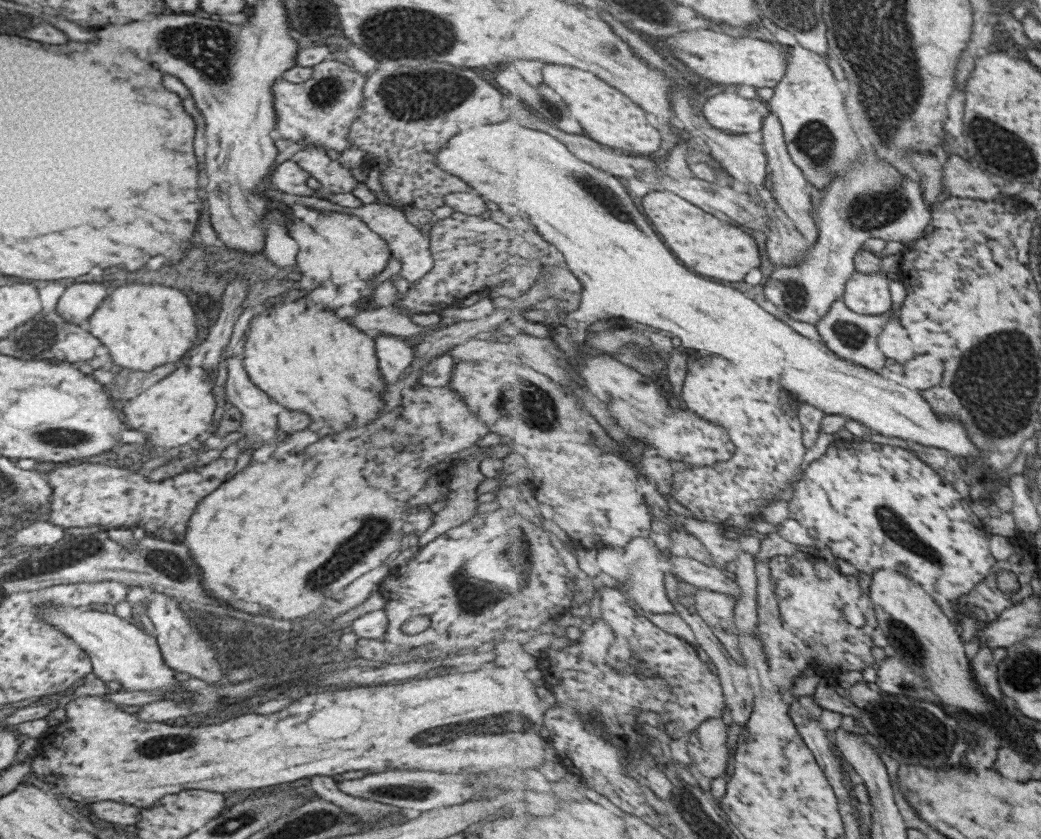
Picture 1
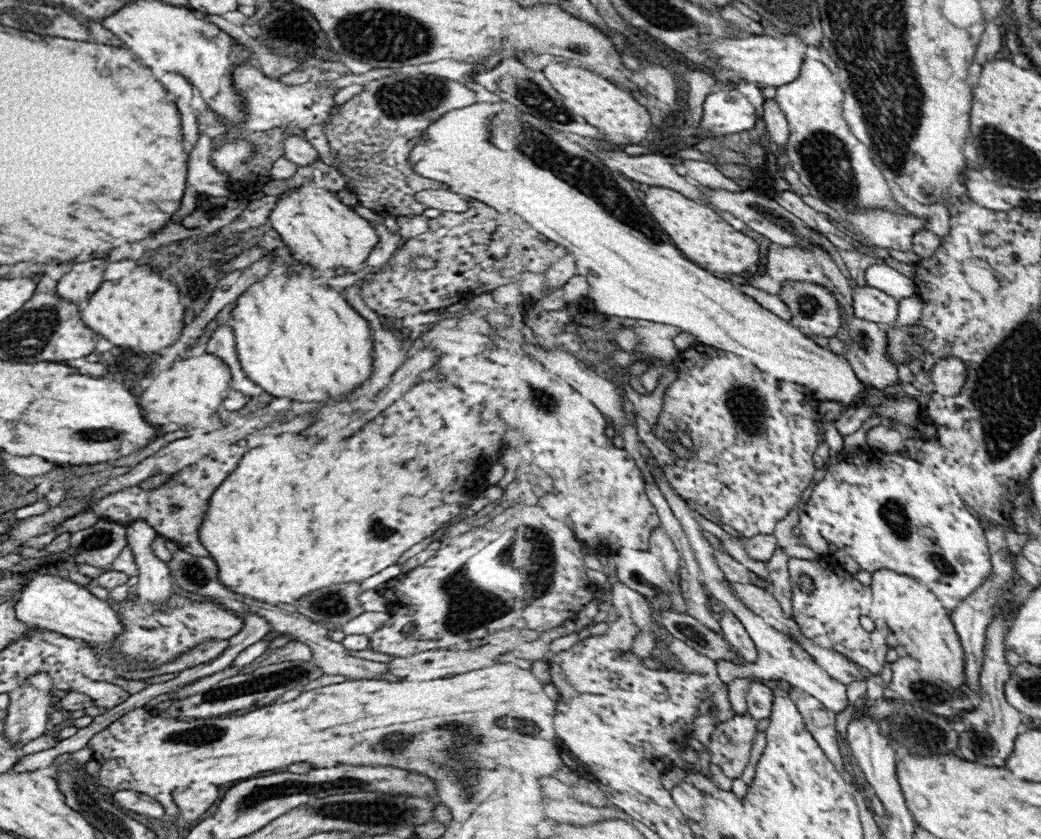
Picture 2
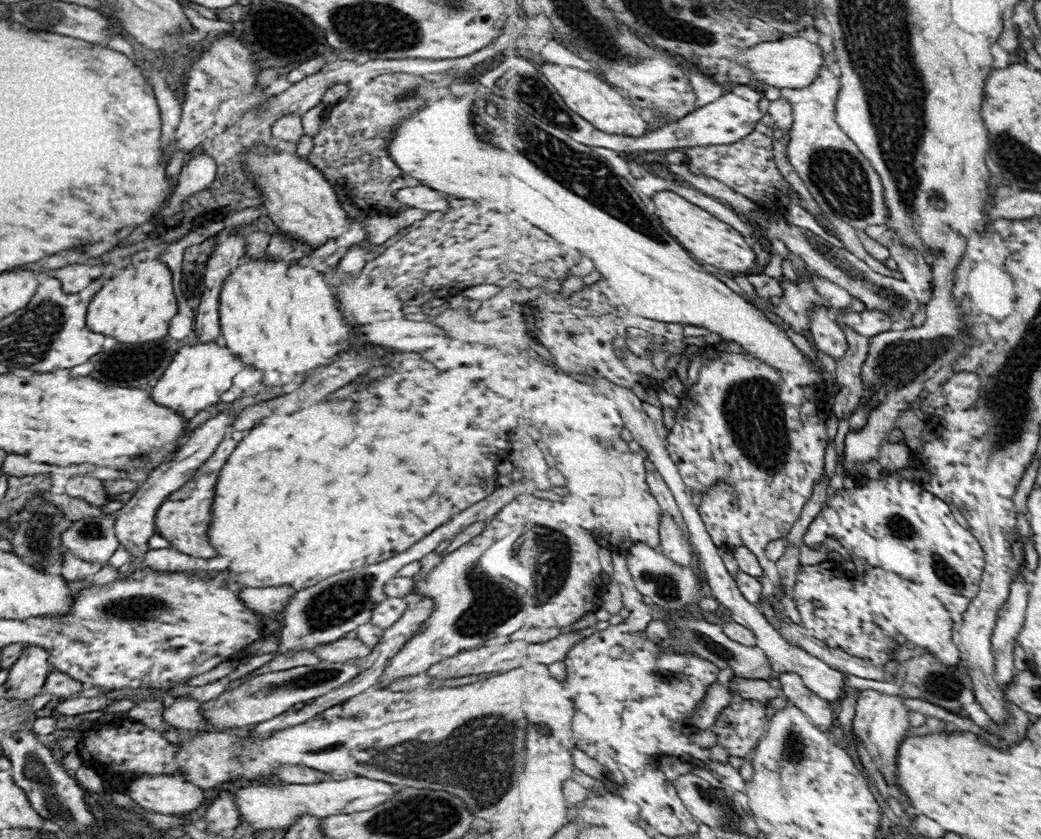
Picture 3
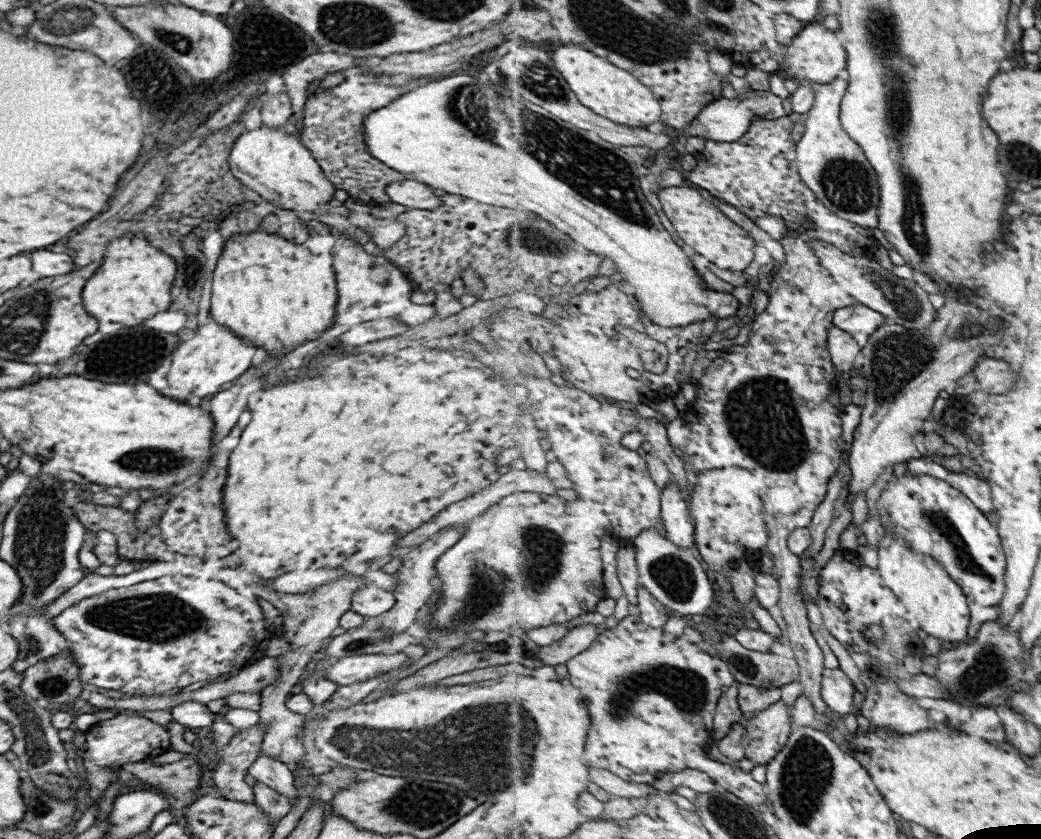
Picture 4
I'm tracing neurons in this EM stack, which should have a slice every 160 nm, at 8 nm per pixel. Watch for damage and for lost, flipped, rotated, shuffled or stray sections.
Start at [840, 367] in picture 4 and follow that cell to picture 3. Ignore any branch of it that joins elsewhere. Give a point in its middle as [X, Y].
[827, 333]

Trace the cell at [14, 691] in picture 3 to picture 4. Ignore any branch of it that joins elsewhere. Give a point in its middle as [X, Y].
[41, 538]

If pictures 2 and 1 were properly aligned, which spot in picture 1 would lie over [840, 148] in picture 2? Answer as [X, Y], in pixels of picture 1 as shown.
[842, 146]

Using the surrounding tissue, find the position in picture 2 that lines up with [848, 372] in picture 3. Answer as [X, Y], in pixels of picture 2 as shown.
[852, 364]

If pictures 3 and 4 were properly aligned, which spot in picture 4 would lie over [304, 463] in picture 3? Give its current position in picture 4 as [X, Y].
[298, 463]

